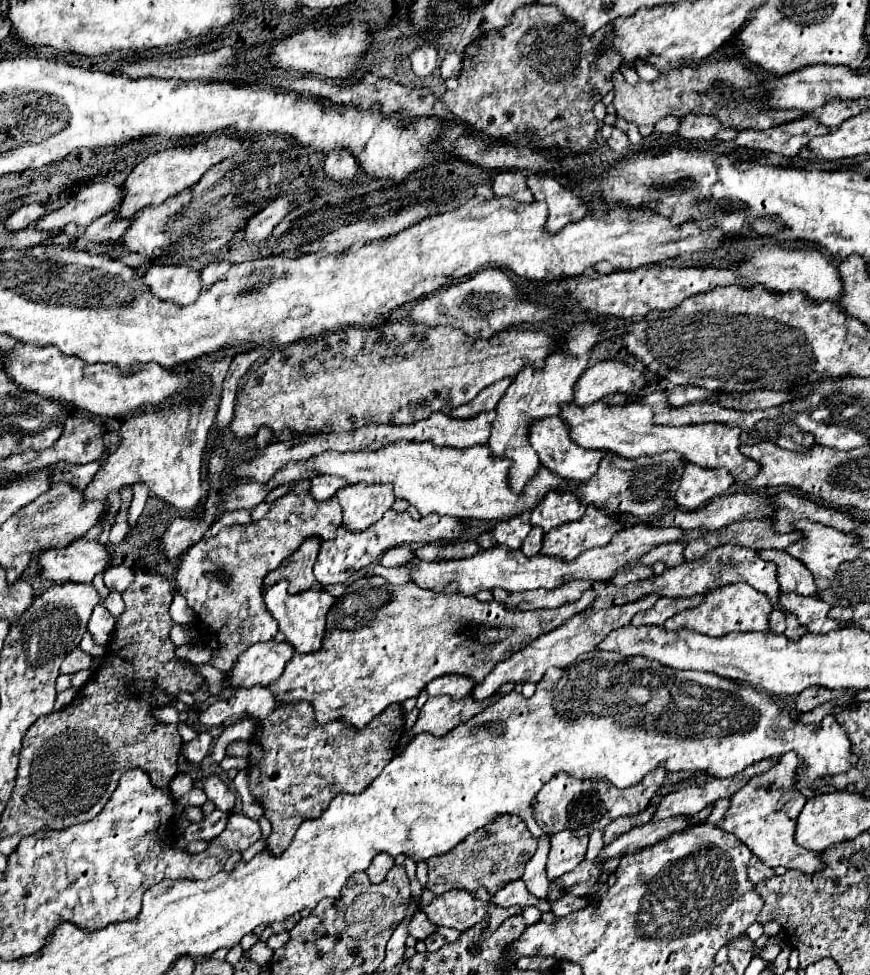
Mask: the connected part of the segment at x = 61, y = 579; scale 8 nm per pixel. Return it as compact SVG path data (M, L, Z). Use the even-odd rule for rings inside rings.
M78 539L64 549L48 549L38 561L40 577L56 583L90 583L110 563L108 549L88 539Z

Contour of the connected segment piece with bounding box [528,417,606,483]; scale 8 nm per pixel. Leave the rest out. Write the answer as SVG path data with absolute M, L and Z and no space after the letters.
M544 417L544 419L534 419L534 423L530 425L530 443L536 449L542 465L546 465L550 471L572 479L576 483L586 481L586 475L594 475L600 459L606 455L604 451L590 451L590 449L582 449L578 447L570 435L568 435L568 427L566 423L562 423L560 417Z

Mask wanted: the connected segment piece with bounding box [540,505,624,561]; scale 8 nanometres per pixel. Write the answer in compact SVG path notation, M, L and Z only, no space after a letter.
M594 505L586 507L582 519L564 523L544 535L544 543L540 553L558 557L564 561L574 561L584 551L606 545L614 533L618 533L624 525L614 517L602 513Z

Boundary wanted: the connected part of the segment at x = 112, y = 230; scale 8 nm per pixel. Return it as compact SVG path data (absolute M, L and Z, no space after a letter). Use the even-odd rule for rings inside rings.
M110 211L86 227L86 239L90 239L90 241L118 241L126 233L130 223L132 223L130 219L120 219L116 215L116 211ZM114 219L120 225L114 225Z

